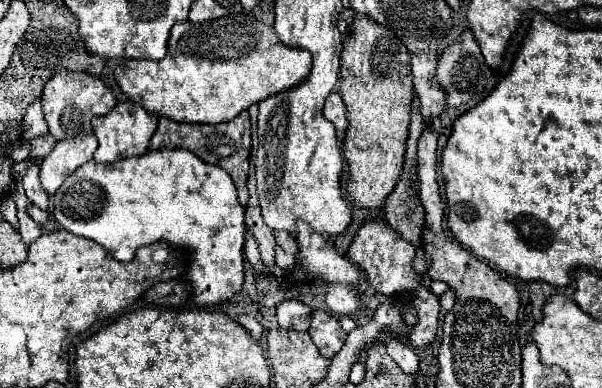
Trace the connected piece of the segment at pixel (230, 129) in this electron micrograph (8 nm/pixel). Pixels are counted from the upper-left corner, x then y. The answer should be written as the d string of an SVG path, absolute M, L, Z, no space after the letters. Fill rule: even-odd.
M248 111L238 113L234 119L218 125L198 125L198 123L176 123L170 119L160 117L158 129L152 137L152 149L164 149L164 147L182 147L192 151L196 157L210 165L222 167L234 181L238 189L238 199L242 207L248 207L248 189L246 189L246 177L248 177L248 163L250 163L250 115Z

